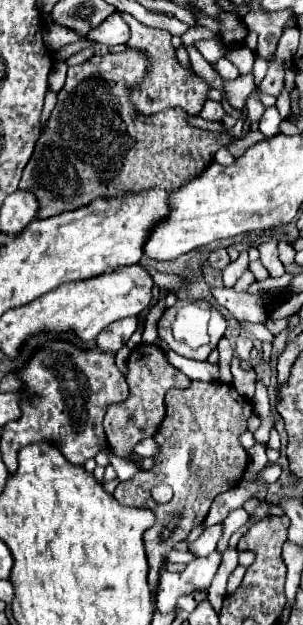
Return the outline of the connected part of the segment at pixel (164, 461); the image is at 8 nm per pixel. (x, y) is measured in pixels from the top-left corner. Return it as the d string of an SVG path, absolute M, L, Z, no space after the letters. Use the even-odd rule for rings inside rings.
M192 381L192 385L188 389L170 389L166 393L166 417L162 421L162 427L156 433L156 443L160 445L158 455L154 457L154 467L150 471L138 471L130 481L124 481L116 487L114 491L114 499L118 503L122 503L122 499L126 499L128 507L146 507L156 515L156 523L144 531L144 547L146 547L146 559L148 559L148 583L152 587L152 593L156 591L156 583L158 583L158 569L164 563L162 555L166 551L172 551L174 543L180 543L186 539L186 535L198 527L206 515L208 509L214 501L216 495L232 489L238 485L238 481L244 475L244 469L248 465L248 453L244 451L244 447L238 443L240 433L246 431L246 421L252 415L252 405L246 397L242 397L232 385L220 383L220 381ZM156 483L166 483L174 489L174 497L170 503L166 505L158 505L152 497L150 497L150 489Z

